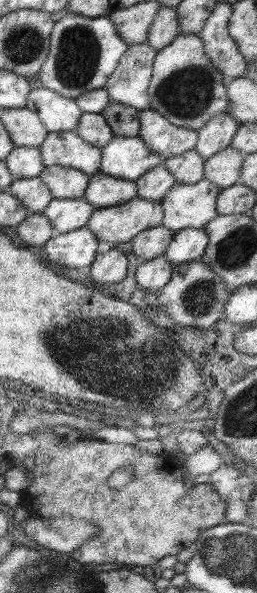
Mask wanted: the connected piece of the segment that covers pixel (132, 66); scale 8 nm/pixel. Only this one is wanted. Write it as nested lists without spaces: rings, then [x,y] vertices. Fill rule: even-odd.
[[[146,43],[127,46],[103,87],[110,101],[137,111],[149,108],[147,89],[156,52]]]

